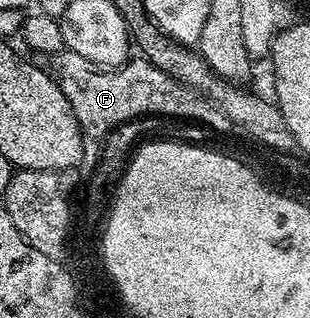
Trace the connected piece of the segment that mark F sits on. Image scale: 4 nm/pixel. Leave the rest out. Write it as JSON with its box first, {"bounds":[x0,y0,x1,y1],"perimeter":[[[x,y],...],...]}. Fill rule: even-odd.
{"bounds":[48,48,225,139],"perimeter":[[[65,48],[49,55],[48,73],[70,101],[72,112],[87,139],[105,139],[113,133],[122,119],[147,111],[194,115],[196,118],[202,117],[207,122],[213,122],[215,126],[225,126],[225,119],[217,111],[210,109],[206,102],[195,98],[194,94],[182,89],[182,86],[171,82],[169,75],[160,68],[154,67],[147,60],[134,61],[127,61],[124,66],[103,68]]]}

